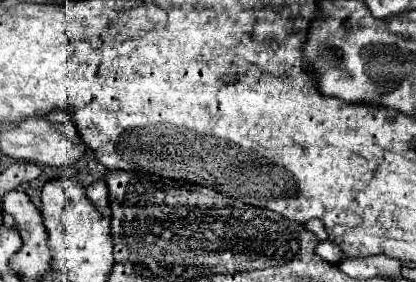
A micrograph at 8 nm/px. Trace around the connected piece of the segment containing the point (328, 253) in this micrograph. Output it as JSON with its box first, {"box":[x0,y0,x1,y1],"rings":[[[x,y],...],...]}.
{"box":[317,240,343,264],"rings":[[[329,240],[319,242],[319,246],[317,246],[317,254],[319,254],[321,258],[325,258],[327,262],[331,262],[331,264],[337,264],[337,260],[343,256],[341,248],[339,248],[337,244],[329,242]]]}

